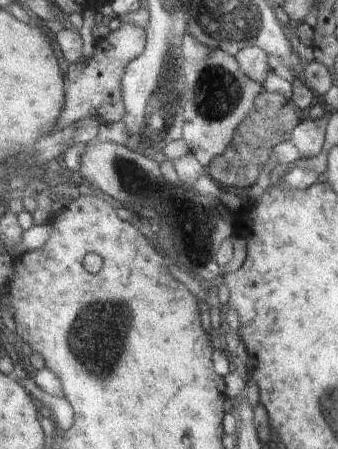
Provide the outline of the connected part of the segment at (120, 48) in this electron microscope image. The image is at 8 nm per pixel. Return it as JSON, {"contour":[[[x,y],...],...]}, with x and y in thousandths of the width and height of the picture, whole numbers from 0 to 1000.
{"contour":[[[361,45],[349,65],[325,69],[311,85],[296,82],[281,89],[275,125],[260,127],[246,140],[207,143],[204,160],[195,169],[195,205],[201,212],[195,212],[192,245],[183,252],[180,265],[157,283],[148,283],[145,292],[133,294],[130,305],[195,290],[213,283],[228,269],[251,267],[260,261],[308,278],[314,274],[361,272],[370,263],[370,234],[358,178],[367,174],[373,147],[420,120],[432,94],[429,85],[432,71],[423,62]]]}

